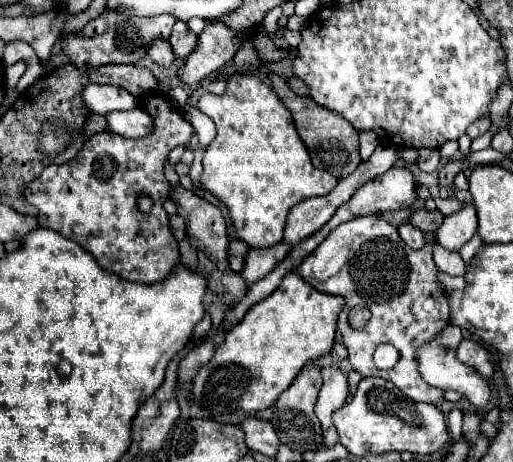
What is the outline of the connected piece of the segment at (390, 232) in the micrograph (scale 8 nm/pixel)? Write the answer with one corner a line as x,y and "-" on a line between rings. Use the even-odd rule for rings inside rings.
370,214
334,228
318,250
304,258
298,274
320,292
340,294
346,298
346,306
338,318
338,330
342,332
348,360
362,378
386,378
410,400
442,406
446,402
444,392
422,380
416,358
418,350
426,342
432,342
450,324
448,298
438,282
432,248
434,244
426,244
422,250
410,250
410,246
406,246
398,236
394,224
386,222
380,214
-
354,306
368,308
372,314
360,330
354,330
348,324
348,312
-
380,344
392,344
400,352
400,360
390,370
380,370
372,362
372,354

